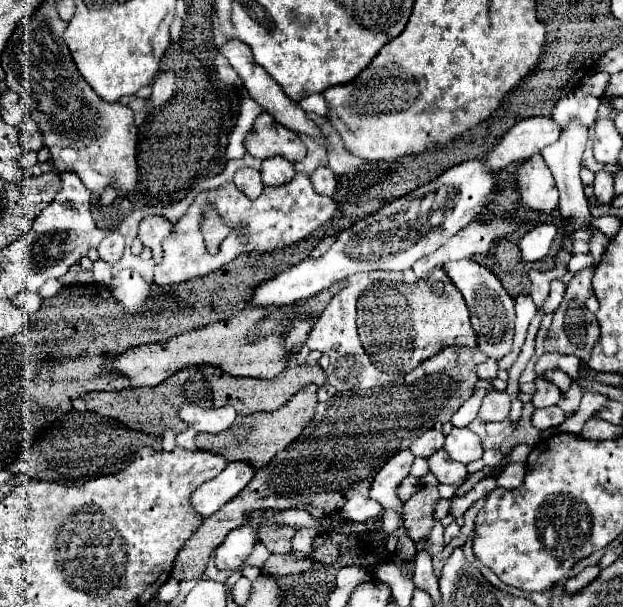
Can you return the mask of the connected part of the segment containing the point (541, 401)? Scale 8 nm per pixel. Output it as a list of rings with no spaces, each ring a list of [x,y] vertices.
[[[538,378],[538,380],[536,380],[536,386],[538,386],[538,392],[536,392],[536,396],[532,398],[534,408],[554,406],[554,404],[560,400],[560,390],[558,390],[554,384],[546,382],[544,378]]]

